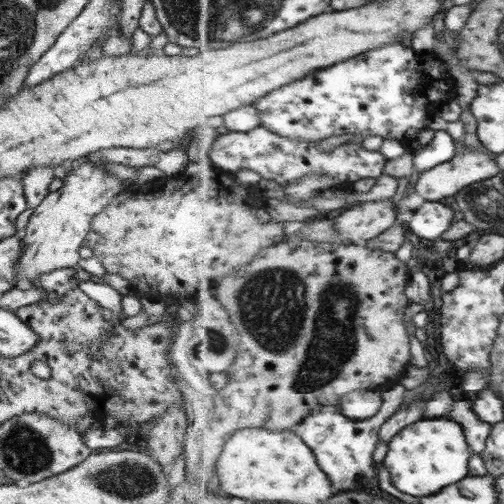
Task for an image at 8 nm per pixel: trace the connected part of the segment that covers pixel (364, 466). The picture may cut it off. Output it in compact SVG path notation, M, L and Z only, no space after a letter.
M397 384L384 391L384 402L380 411L371 418L357 420L342 413L341 405L323 406L314 410L301 424L291 428L314 450L321 468L330 476L334 490L359 491L369 489L377 480L375 469L375 448L380 442L380 431L387 420L406 402L409 392Z

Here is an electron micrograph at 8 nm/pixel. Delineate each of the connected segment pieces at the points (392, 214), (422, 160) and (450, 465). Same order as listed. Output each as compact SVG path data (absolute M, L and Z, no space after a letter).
M391 199L360 202L336 217L340 242L368 242L395 225L397 204Z
M438 130L434 135L434 140L420 149L413 156L413 166L419 174L423 174L426 170L431 170L440 164L449 162L455 155L455 138L447 132L447 130Z
M437 418L421 420L407 426L389 442L389 454L384 466L391 470L393 484L413 497L429 497L441 492L445 486L463 480L469 474L469 458L474 454L465 440L463 426L455 420Z

